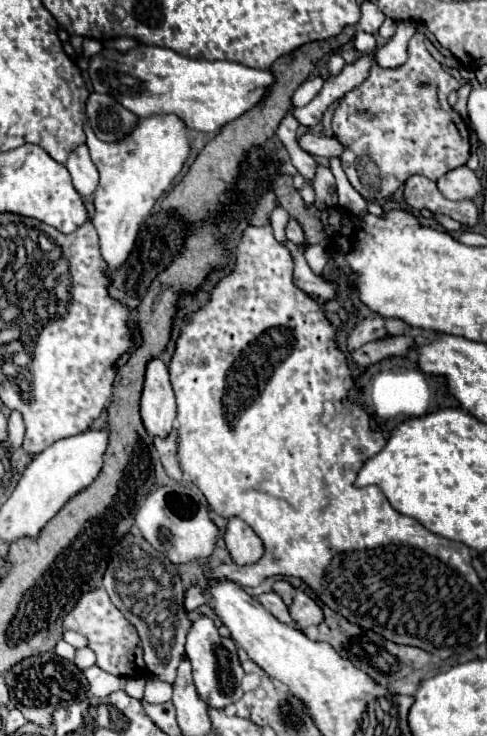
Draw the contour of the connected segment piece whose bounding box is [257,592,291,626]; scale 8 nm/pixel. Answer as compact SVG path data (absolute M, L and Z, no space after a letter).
M269 592L269 594L261 594L257 596L257 600L263 604L263 608L267 612L271 612L279 622L283 624L289 624L291 626L291 616L289 616L289 608L283 604L283 600L275 594L275 592Z

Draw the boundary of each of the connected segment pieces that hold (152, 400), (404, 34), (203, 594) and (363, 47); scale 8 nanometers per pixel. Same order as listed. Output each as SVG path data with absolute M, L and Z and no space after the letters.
M155 358L147 366L141 396L141 420L149 436L167 438L175 422L175 396L163 360Z
M411 20L397 22L393 38L389 38L385 46L381 46L381 68L399 68L405 64L407 44L413 34L415 34L415 22Z
M193 586L193 588L189 588L187 594L185 594L185 610L191 612L191 610L199 608L201 604L205 604L207 600L209 600L207 590L205 590L205 588L199 588L199 586Z
M357 32L355 34L355 48L361 52L361 54L369 54L375 50L375 38L373 34L367 34L367 32Z

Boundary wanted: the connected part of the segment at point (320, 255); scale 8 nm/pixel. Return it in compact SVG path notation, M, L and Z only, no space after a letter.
M307 246L307 250L305 250L305 258L307 258L311 270L313 270L317 276L319 276L319 274L325 270L325 266L327 266L325 248L321 248L321 246Z

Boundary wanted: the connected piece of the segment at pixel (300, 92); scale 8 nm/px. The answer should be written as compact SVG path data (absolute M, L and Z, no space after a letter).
M317 76L309 78L307 82L303 82L303 84L295 90L295 94L293 94L293 98L291 98L293 108L299 108L299 106L309 104L309 102L317 96L317 92L321 90L321 86L323 86L323 80L317 78Z

